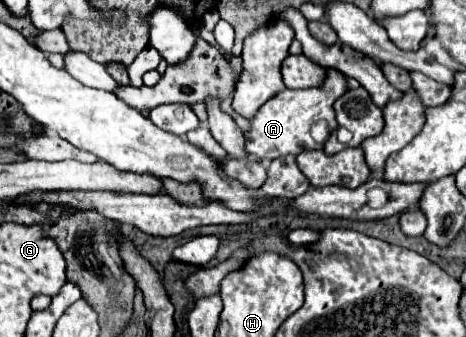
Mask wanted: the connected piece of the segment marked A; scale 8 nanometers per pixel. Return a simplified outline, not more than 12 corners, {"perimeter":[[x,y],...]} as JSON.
{"perimeter":[[330,69],[322,87],[268,99],[246,135],[246,153],[276,159],[318,149],[316,121],[336,129],[346,91]]}

